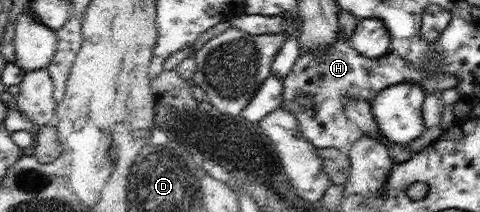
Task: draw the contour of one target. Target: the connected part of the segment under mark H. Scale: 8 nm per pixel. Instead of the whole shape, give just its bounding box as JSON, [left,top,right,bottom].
[282,39,441,149]

